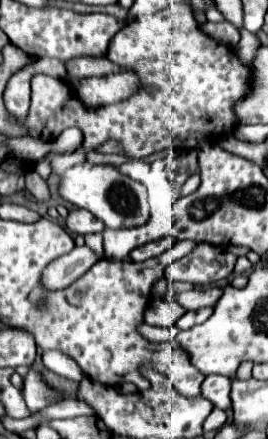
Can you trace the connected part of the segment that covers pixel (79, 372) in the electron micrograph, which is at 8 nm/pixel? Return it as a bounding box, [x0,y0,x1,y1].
[43,351,85,381]

